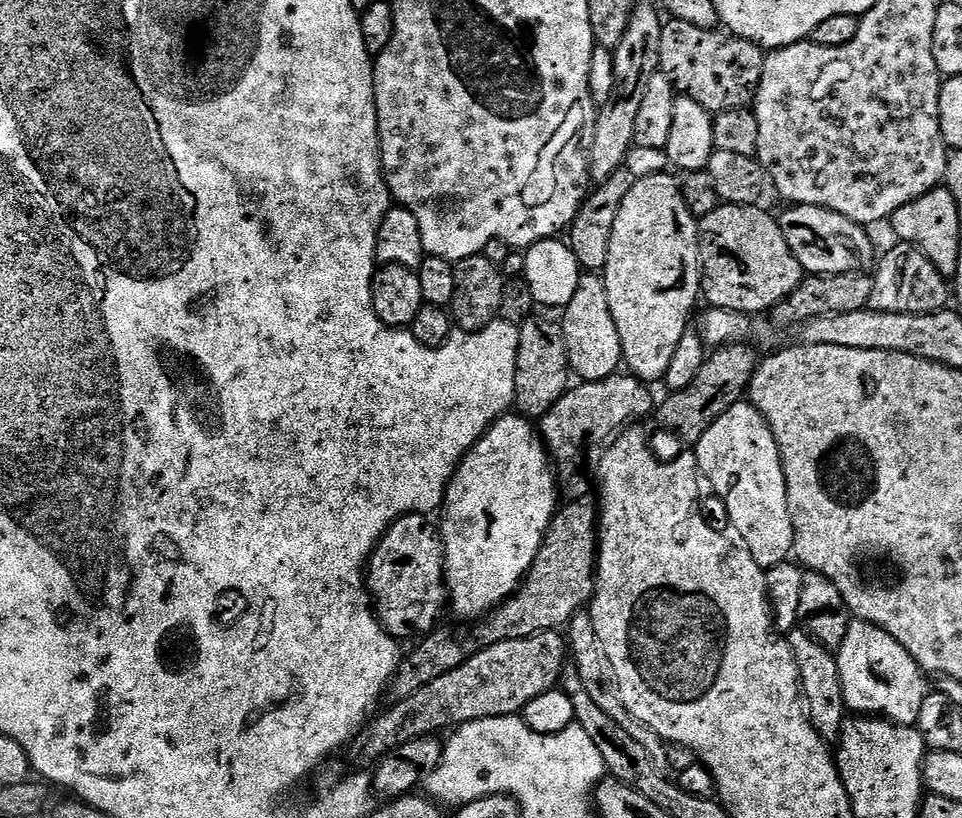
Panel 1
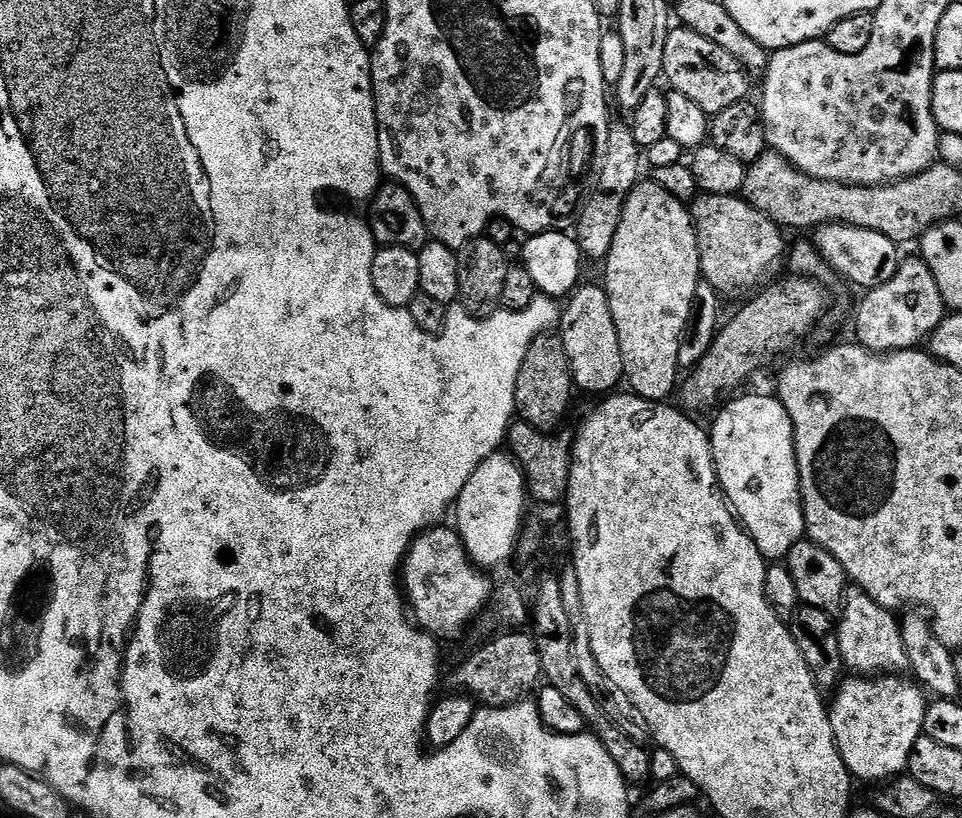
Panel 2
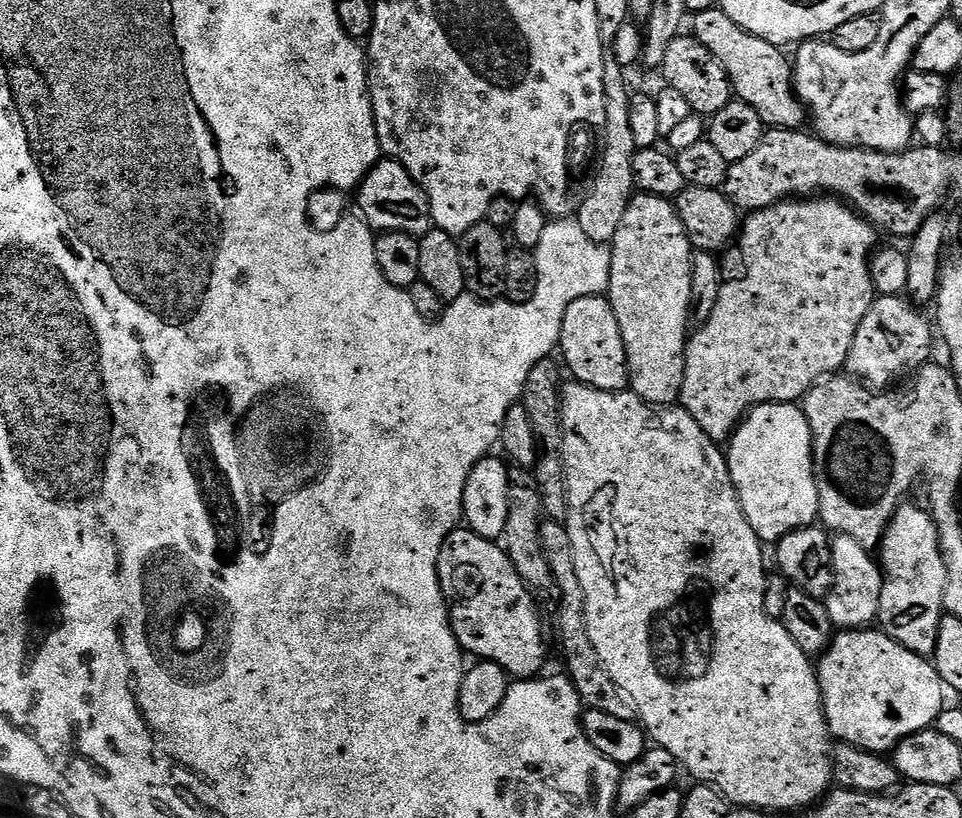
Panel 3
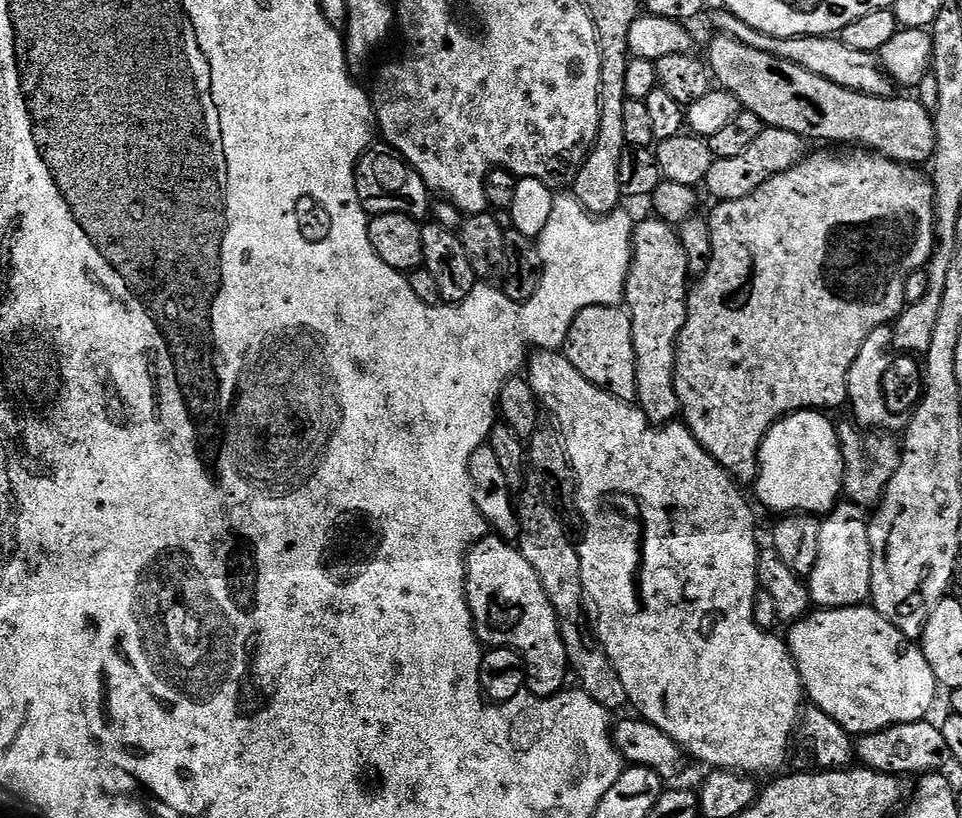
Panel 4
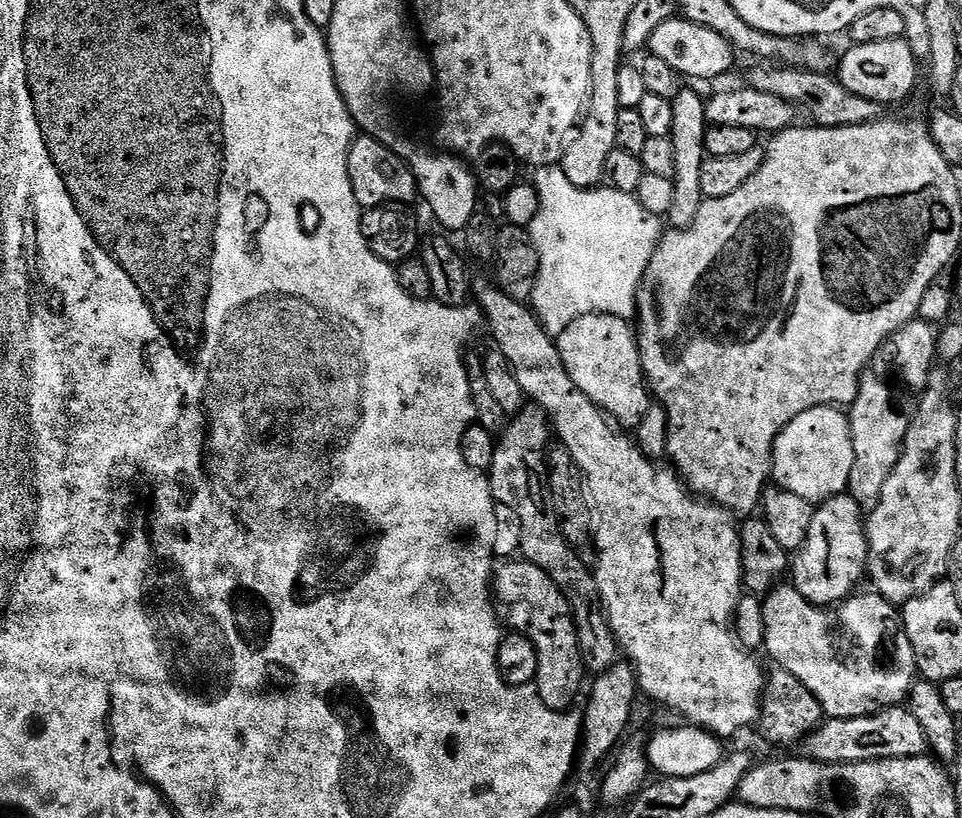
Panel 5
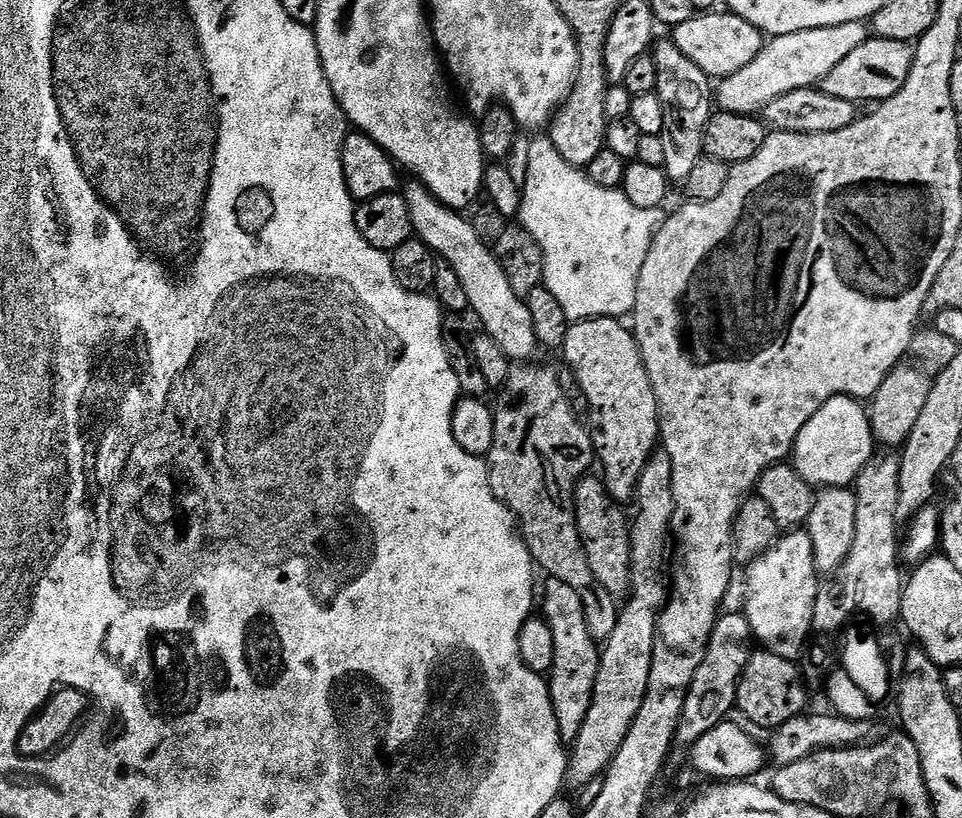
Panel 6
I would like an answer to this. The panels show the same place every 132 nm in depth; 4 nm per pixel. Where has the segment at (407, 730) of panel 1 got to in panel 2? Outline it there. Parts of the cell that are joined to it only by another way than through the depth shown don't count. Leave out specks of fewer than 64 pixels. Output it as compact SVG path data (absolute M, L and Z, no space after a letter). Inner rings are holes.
M527 631L500 634L485 644L488 645L478 649L465 664L457 666L452 676L452 684L456 687L453 689L467 694L488 708L505 708L525 699L541 683L542 658L538 656L535 640Z

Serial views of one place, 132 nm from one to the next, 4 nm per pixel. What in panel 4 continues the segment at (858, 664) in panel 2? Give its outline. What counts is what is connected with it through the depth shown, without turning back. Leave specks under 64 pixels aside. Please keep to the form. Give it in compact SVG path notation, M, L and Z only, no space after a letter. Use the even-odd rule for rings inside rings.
M851 502L837 503L820 521L818 562L807 577L808 592L817 609L852 608L872 595L872 555L865 509Z

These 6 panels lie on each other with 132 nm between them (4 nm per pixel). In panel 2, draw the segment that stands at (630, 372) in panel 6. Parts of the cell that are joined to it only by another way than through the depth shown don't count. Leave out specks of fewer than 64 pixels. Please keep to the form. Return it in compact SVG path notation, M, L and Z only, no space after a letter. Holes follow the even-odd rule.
M599 283L586 284L567 297L560 313L558 335L562 346L566 346L573 385L579 391L581 388L584 392L608 394L619 389L616 387L624 380L622 346L618 346L618 330L614 330L614 314L610 314L607 292Z

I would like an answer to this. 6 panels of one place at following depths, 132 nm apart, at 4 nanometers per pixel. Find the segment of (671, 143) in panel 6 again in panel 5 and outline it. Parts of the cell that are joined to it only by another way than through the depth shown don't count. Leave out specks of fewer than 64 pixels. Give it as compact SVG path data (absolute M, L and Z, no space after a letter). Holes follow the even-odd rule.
M692 86L681 87L680 92L671 100L674 110L672 126L672 145L674 146L674 202L670 202L666 220L673 229L688 228L698 218L698 210L703 206L705 198L702 194L702 162L706 158L704 135L710 127L704 109L705 97L699 96Z

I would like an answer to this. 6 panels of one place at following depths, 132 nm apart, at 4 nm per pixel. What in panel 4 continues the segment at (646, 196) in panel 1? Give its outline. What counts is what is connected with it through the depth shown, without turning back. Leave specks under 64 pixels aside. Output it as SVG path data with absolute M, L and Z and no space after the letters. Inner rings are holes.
M649 218L635 225L632 233L632 261L624 287L623 307L630 318L632 337L634 338L634 358L636 359L636 398L635 403L642 410L645 421L649 425L673 423L680 416L680 403L674 386L676 373L676 344L680 340L680 332L684 329L688 313L688 293L690 291L690 273L686 250L682 250L682 242L677 229L665 220Z

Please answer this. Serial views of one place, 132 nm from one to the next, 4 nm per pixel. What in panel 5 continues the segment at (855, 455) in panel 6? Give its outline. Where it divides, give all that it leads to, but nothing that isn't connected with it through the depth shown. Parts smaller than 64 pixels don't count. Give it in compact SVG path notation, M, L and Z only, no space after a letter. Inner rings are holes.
M839 407L815 408L806 410L806 414L798 414L798 418L794 418L794 422L790 422L774 442L771 479L775 487L790 490L790 494L798 494L798 498L823 502L831 496L847 493L850 470L854 470L854 442L850 422Z

